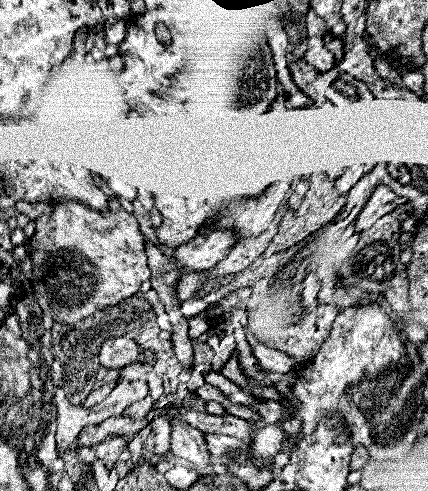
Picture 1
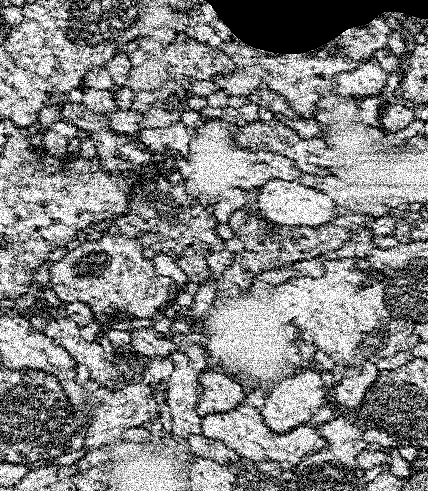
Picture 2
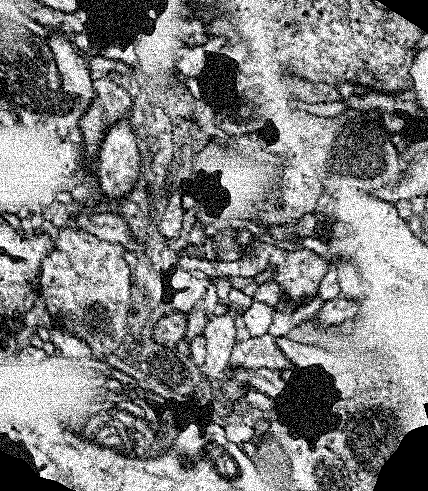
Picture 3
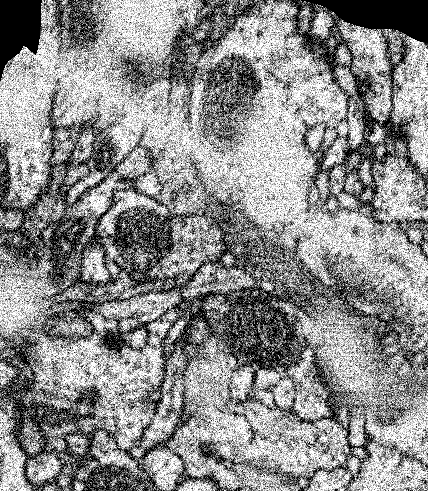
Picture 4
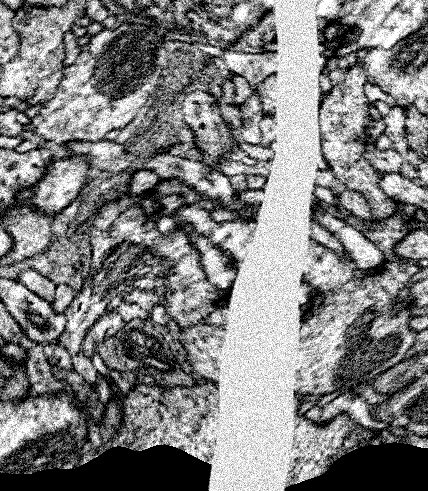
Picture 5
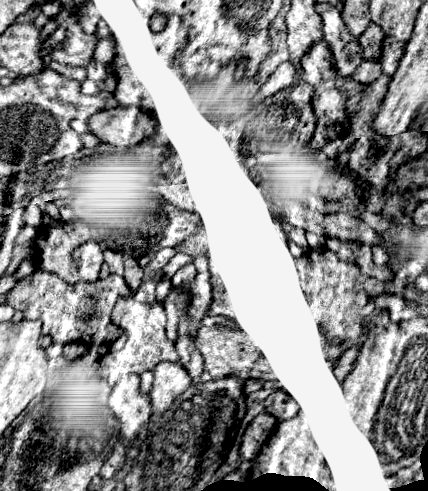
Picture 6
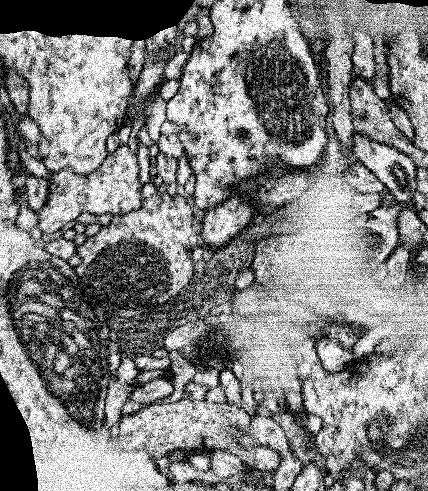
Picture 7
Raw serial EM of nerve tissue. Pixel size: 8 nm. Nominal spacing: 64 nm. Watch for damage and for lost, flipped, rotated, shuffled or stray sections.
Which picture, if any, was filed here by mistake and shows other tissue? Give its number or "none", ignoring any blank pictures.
2

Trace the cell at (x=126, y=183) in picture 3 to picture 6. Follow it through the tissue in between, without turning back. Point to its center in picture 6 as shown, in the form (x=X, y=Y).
(x=121, y=127)

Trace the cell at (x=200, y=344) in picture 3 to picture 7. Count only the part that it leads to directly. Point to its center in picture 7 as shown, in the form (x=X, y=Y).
(x=145, y=376)

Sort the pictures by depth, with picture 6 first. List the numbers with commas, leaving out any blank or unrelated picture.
6, 4, 7, 5, 1, 3

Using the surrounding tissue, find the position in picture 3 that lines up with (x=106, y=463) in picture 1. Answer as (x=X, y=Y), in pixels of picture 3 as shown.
(x=258, y=393)

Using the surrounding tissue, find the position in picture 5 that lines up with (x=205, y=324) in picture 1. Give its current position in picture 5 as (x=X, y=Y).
(x=157, y=197)

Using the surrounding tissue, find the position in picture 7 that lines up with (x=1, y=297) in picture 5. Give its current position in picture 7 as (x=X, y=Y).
(x=367, y=135)

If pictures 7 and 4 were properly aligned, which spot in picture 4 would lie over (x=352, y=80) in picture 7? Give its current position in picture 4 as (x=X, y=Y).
(x=168, y=76)

